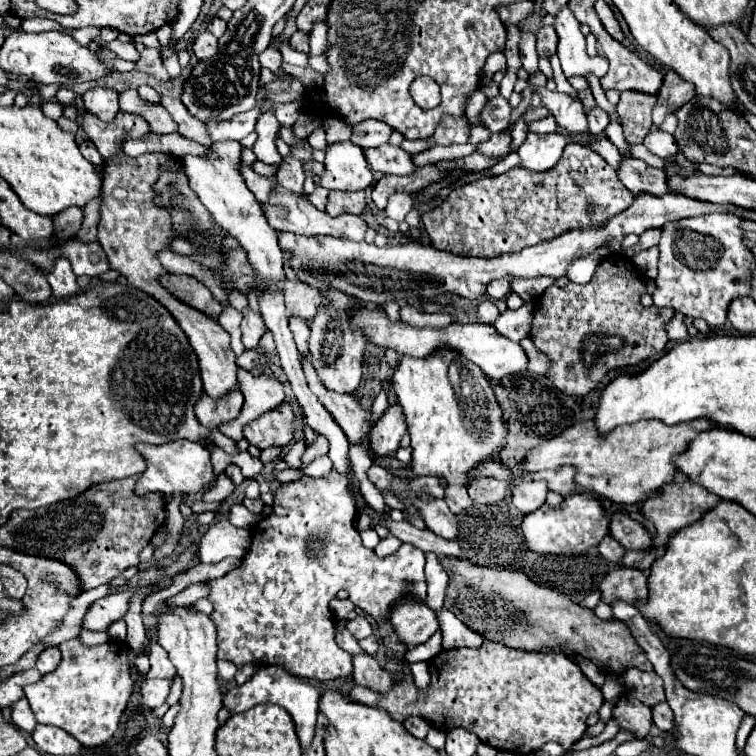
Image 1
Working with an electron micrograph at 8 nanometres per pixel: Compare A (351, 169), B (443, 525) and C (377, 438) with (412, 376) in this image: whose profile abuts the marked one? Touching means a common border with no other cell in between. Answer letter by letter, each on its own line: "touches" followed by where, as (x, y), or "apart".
A: apart
B: touches (448, 507)
C: touches (403, 416)

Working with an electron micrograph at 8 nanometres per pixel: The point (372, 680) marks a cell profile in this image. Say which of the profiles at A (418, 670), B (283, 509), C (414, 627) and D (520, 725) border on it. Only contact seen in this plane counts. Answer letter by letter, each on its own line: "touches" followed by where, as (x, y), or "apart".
A: apart
B: touches (353, 666)
C: apart
D: touches (378, 690)

